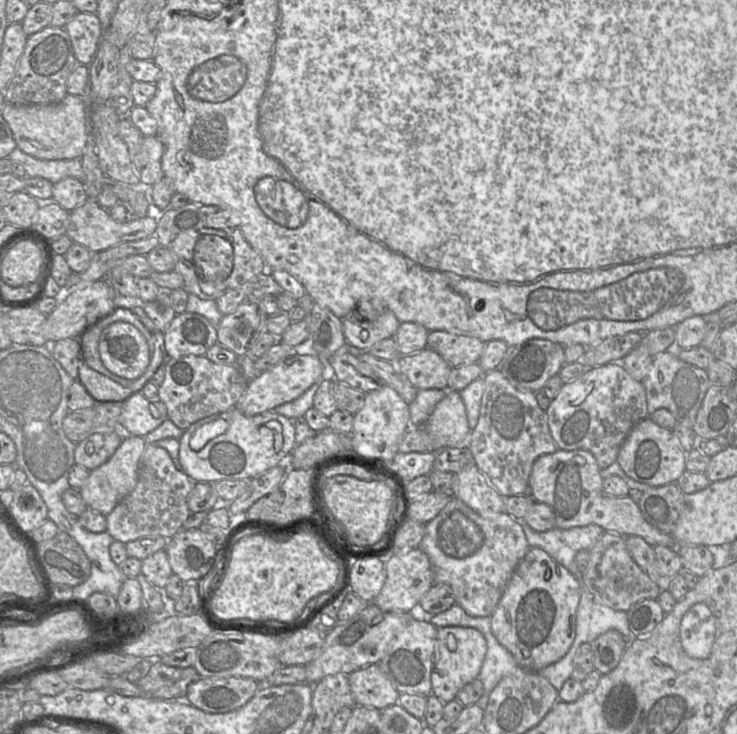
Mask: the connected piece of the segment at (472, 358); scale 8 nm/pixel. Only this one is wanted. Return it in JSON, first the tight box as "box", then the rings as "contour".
{"box":[427,331,485,367],"contour":[[[430,331],[427,347],[439,354],[451,367],[478,363],[485,344],[480,339],[446,331]]]}

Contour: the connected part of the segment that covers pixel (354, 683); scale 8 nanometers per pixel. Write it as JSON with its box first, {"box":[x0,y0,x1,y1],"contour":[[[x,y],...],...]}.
{"box":[348,663,399,711],"contour":[[[378,663],[360,668],[348,675],[355,705],[379,711],[398,703],[399,692]]]}

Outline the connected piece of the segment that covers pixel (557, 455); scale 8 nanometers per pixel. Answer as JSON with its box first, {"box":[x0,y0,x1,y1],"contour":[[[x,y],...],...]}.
{"box":[529,449,676,547],"contour":[[[584,449],[562,450],[538,457],[529,475],[530,496],[535,502],[547,504],[555,514],[555,527],[568,529],[596,524],[605,532],[623,537],[639,536],[652,547],[676,547],[671,534],[660,531],[642,515],[636,502],[628,495],[611,496],[604,492],[600,468],[591,452]]]}

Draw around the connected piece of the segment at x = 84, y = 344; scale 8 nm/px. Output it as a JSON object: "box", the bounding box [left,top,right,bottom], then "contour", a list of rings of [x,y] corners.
{"box":[79,319,133,386],"contour":[[[104,319],[98,321],[90,330],[85,331],[79,338],[79,348],[82,356],[82,361],[84,361],[93,370],[107,376],[111,380],[121,384],[122,386],[130,386],[133,380],[125,379],[111,373],[102,363],[100,359],[100,354],[98,350],[99,337],[103,331],[103,324],[101,323]]]}

